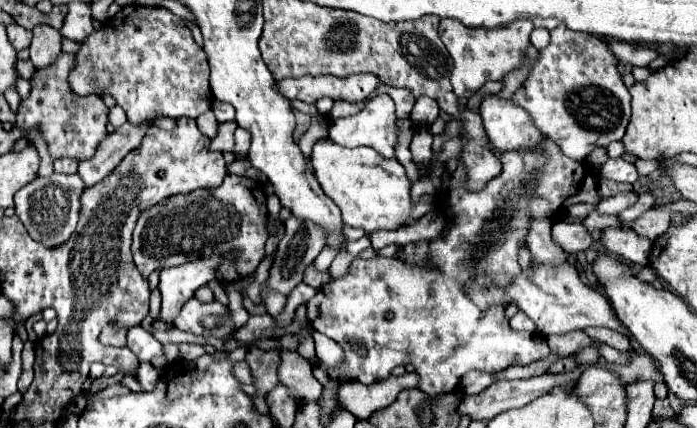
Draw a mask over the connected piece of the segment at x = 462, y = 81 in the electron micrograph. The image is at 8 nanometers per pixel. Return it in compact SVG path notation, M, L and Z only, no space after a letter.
M441 19L439 37L455 61L451 83L457 97L469 99L489 79L493 81L503 79L513 69L519 69L525 61L525 51L531 45L531 39L529 39L531 31L533 31L533 23L529 23L527 19L515 21L509 27L497 27L497 29L483 29L483 27L469 29L463 23L457 23L455 19Z

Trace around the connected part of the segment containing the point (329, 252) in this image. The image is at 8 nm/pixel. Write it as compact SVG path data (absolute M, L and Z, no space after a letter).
M323 247L323 251L321 251L321 253L317 255L317 259L315 259L315 267L317 267L319 271L327 271L329 265L331 265L331 261L335 259L335 255L337 255L337 249Z

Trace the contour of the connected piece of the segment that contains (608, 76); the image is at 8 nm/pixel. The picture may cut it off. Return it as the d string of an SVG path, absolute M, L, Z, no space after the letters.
M557 27L551 33L551 43L539 51L537 65L511 99L529 111L537 129L553 139L559 149L575 161L583 161L595 147L607 147L611 141L623 139L631 117L631 95L621 81L621 73L617 71L613 53L607 49L605 41L593 35L569 31L567 27Z

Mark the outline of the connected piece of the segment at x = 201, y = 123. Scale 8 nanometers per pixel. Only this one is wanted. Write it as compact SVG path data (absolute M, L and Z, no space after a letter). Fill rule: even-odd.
M207 111L205 115L197 117L197 127L201 129L203 135L207 135L207 137L213 139L215 137L215 131L217 131L217 119L215 119L213 111Z

